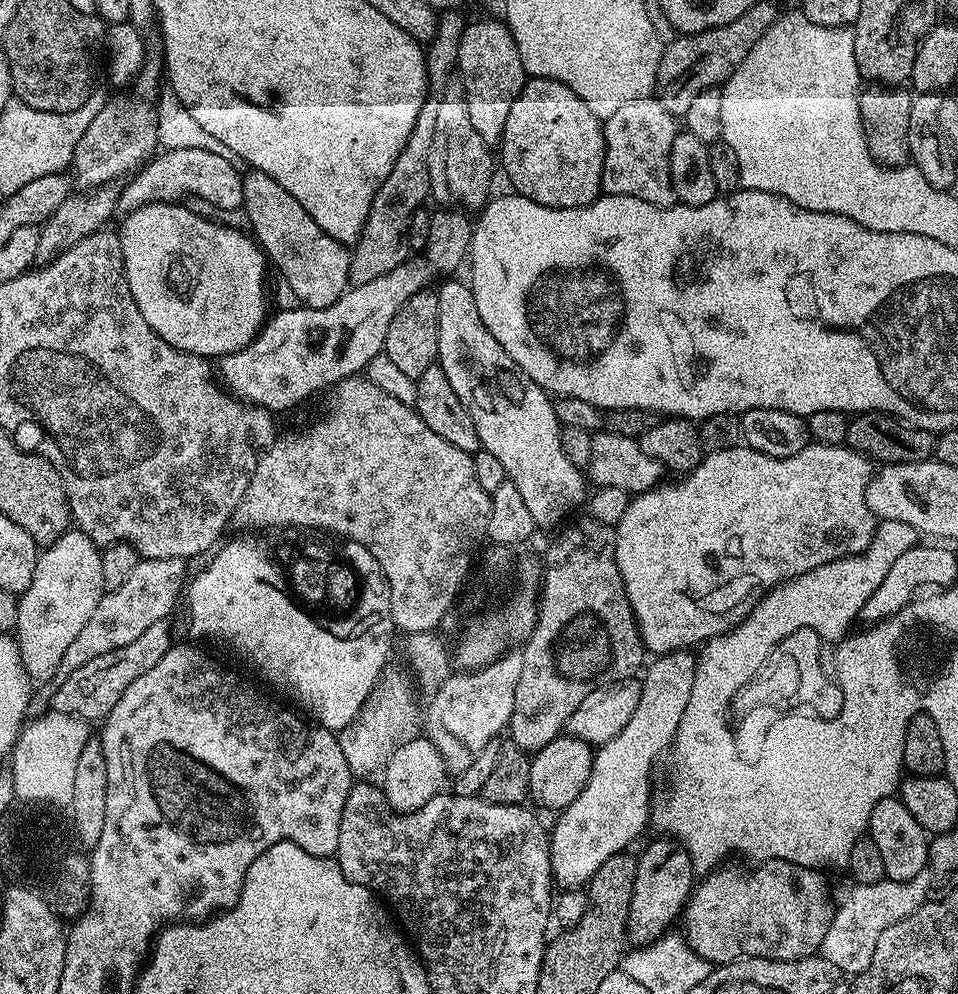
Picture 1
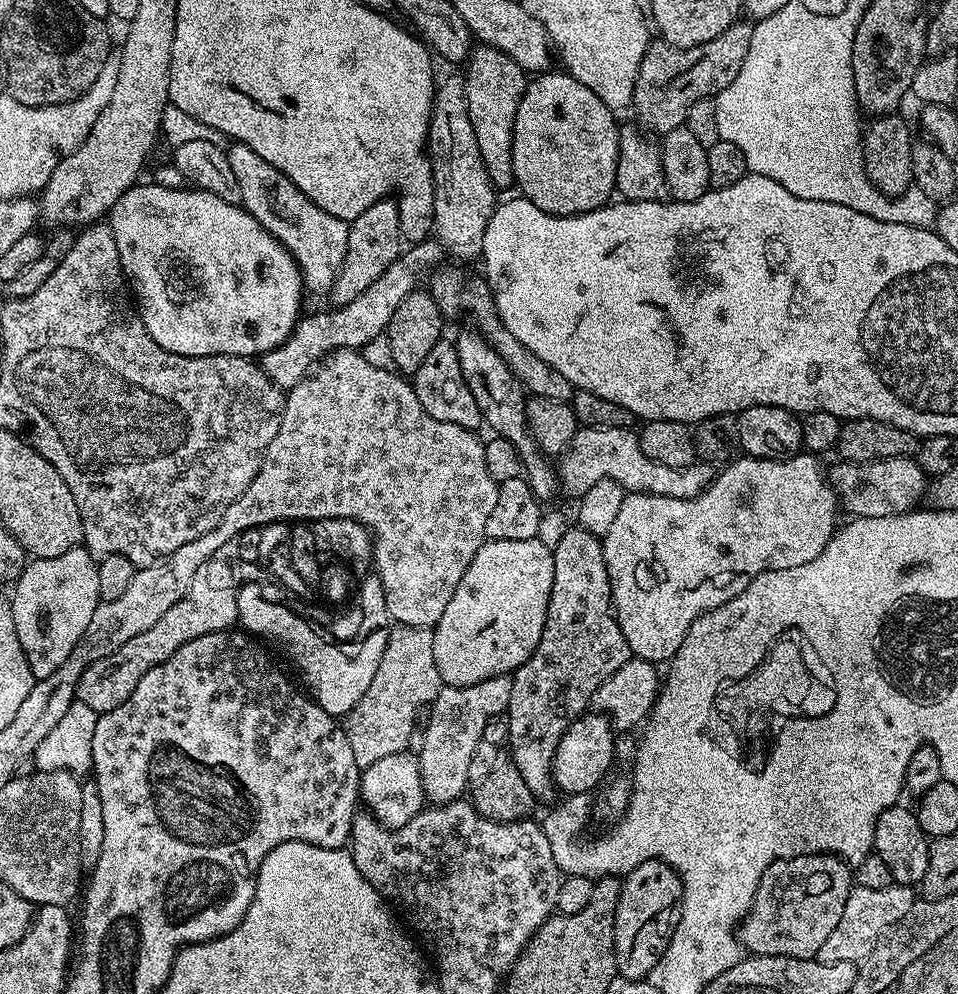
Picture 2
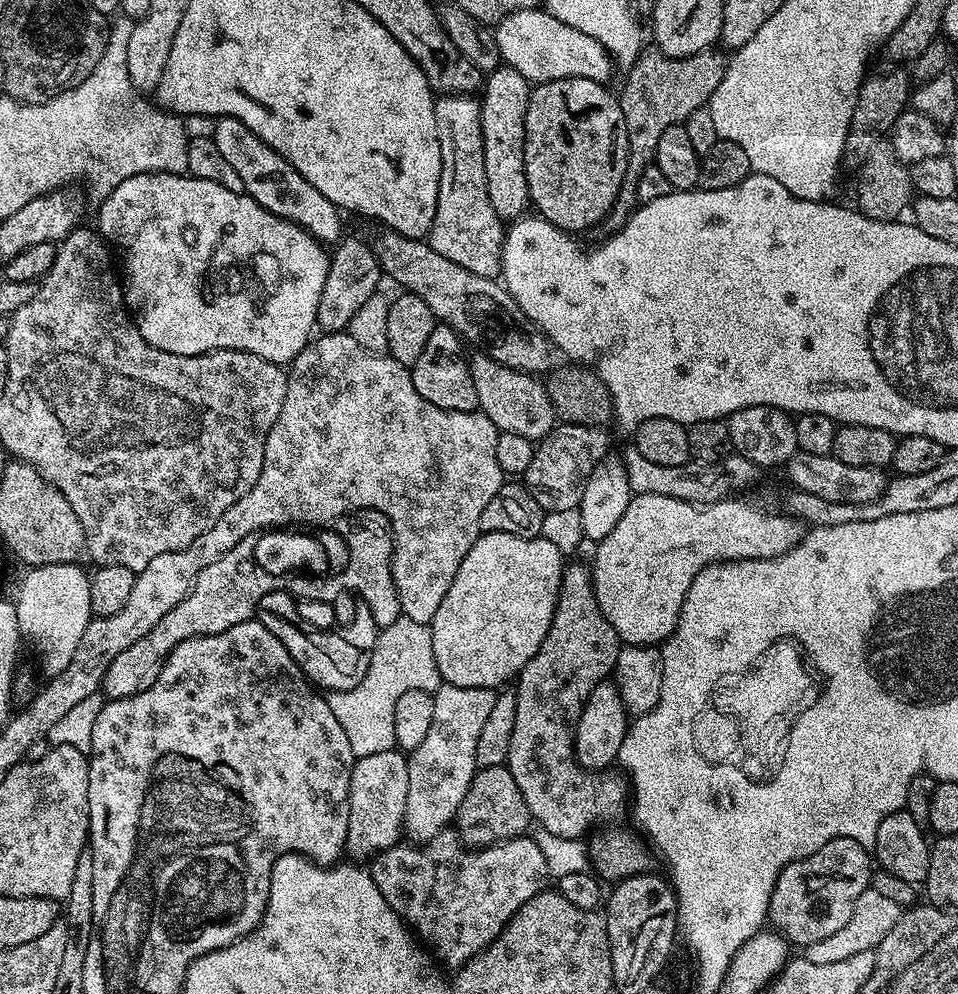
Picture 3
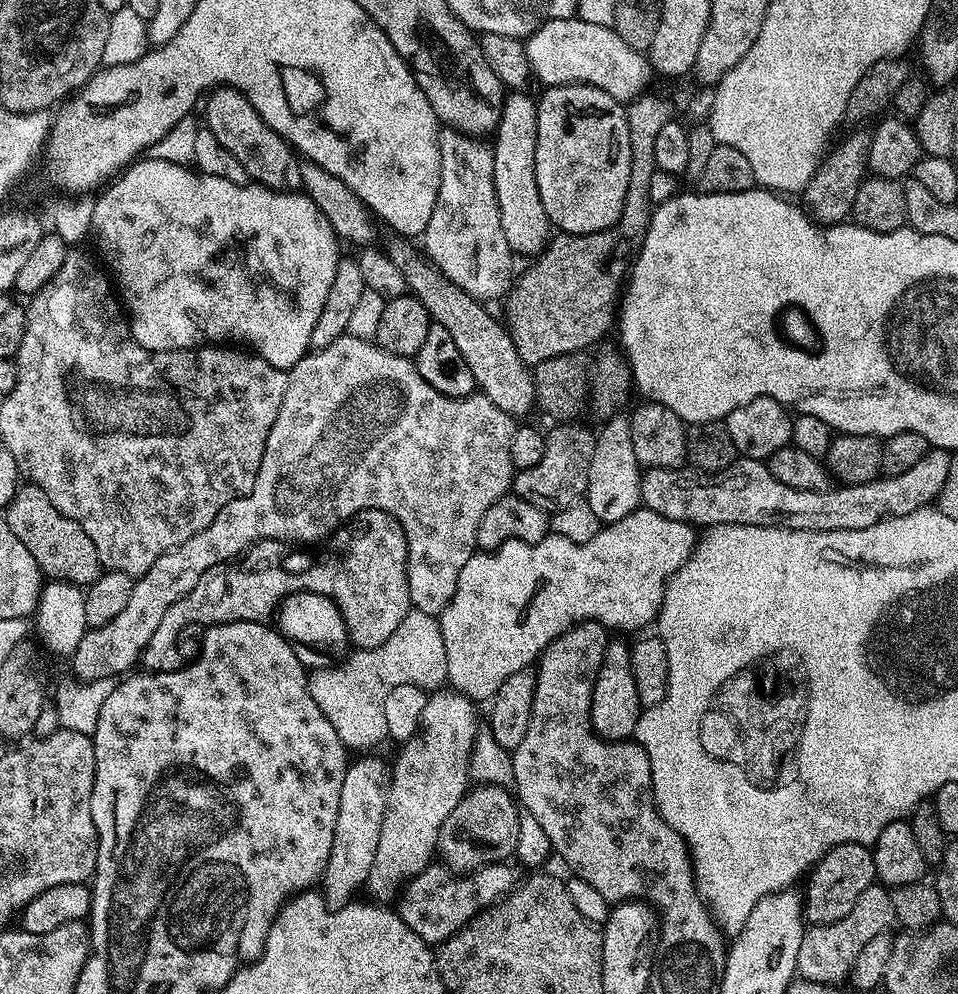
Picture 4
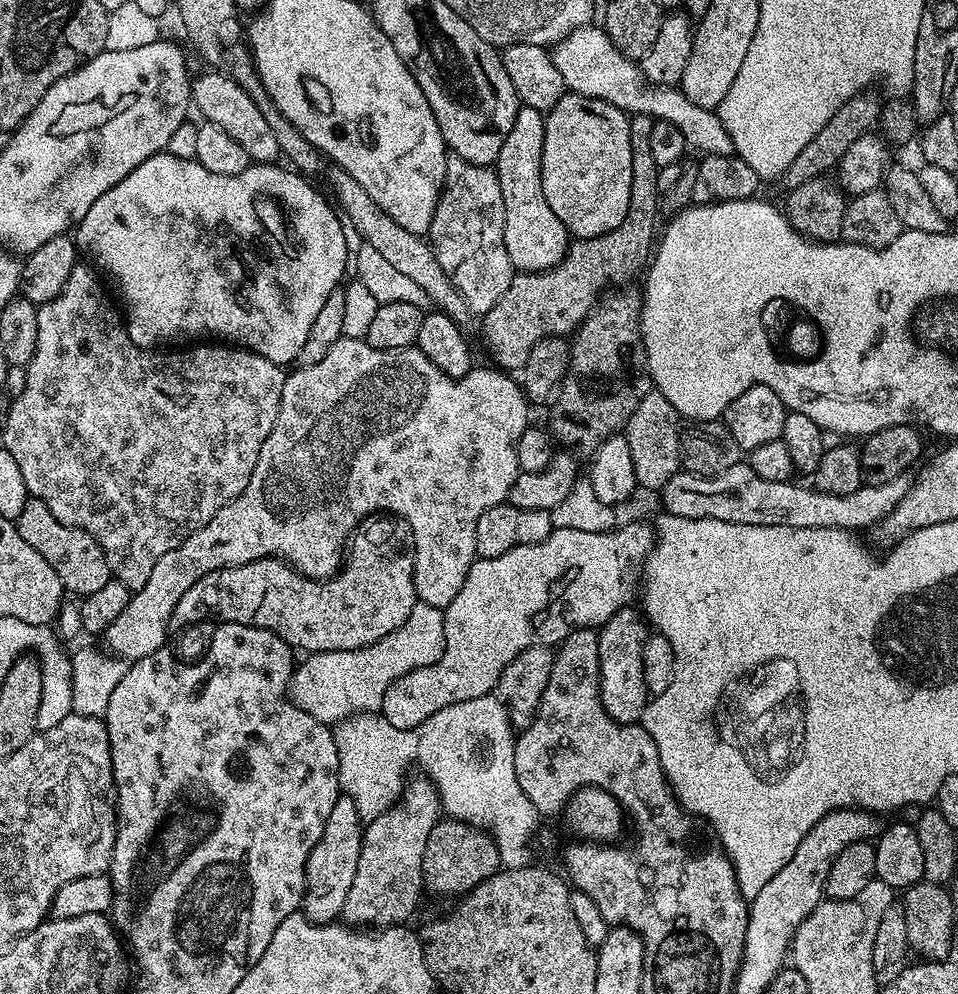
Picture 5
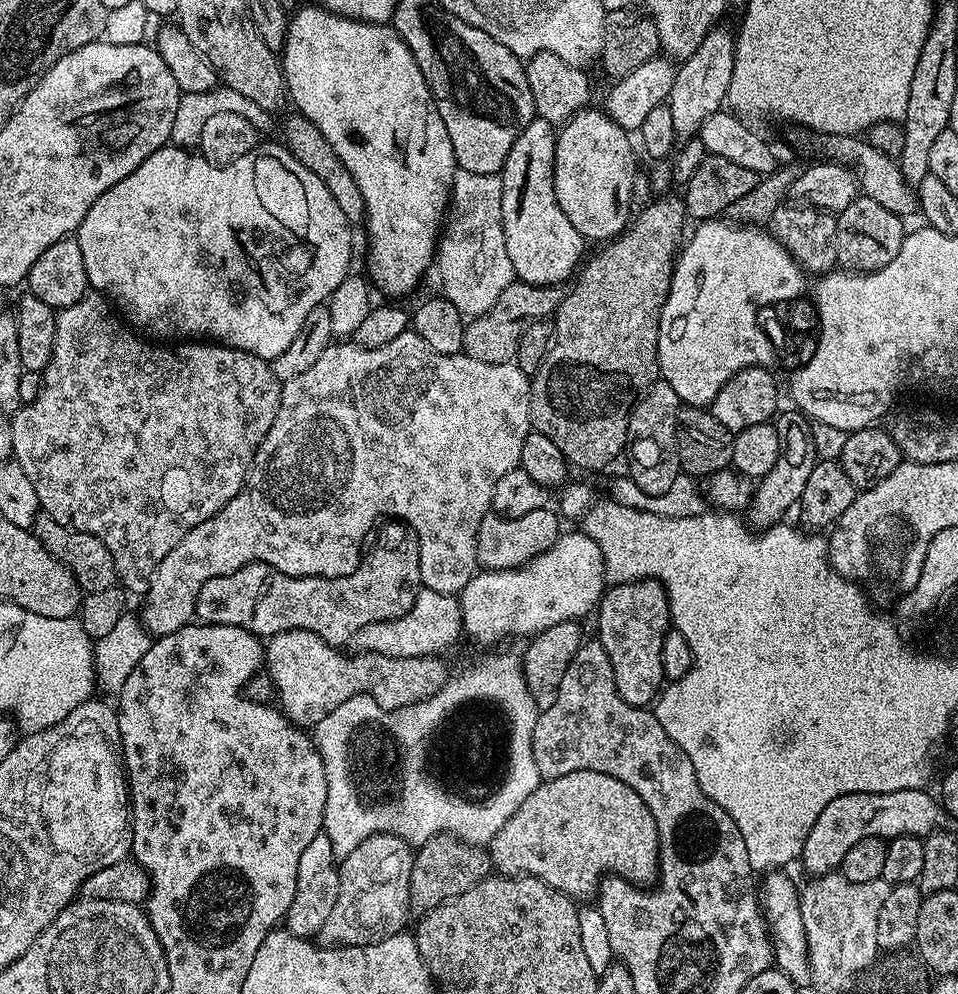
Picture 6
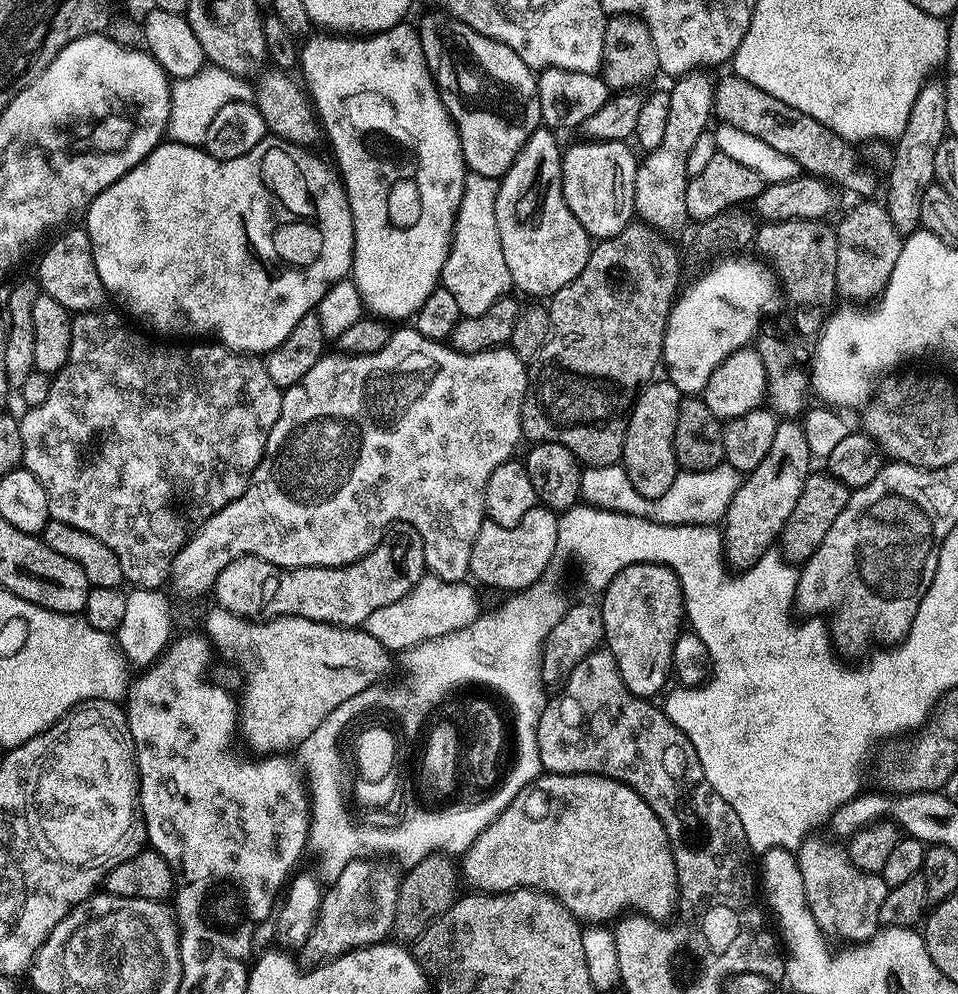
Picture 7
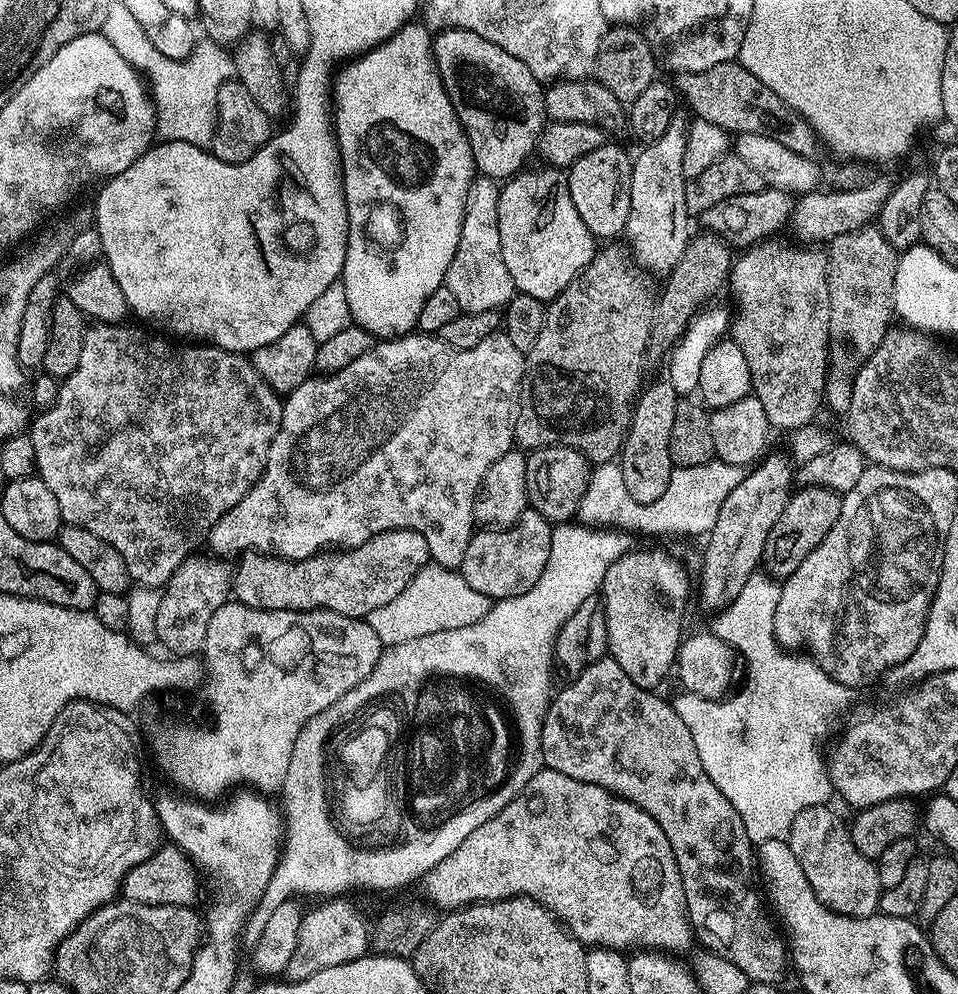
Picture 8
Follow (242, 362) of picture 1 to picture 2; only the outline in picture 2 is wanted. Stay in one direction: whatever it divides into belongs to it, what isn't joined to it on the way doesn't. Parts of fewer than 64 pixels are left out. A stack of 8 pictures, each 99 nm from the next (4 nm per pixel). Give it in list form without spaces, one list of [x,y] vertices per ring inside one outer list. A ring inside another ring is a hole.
[[[424,238],[413,244],[416,245],[409,252],[408,249],[401,251],[398,259],[380,275],[378,282],[366,286],[366,290],[362,290],[362,294],[358,294],[354,302],[333,307],[333,312],[316,312],[313,316],[305,315],[297,320],[296,327],[292,329],[286,342],[264,353],[262,367],[265,374],[281,390],[287,390],[298,386],[298,382],[302,382],[304,377],[330,353],[336,352],[339,348],[360,350],[366,342],[370,342],[370,338],[385,335],[390,318],[394,318],[394,310],[398,310],[402,298],[417,291],[425,277],[441,263],[442,249],[439,240]]]

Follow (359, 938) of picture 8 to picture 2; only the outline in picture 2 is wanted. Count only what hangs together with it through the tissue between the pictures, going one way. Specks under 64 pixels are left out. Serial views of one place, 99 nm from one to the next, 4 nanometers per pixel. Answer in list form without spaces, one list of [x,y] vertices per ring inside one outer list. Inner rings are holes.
[[[511,675],[495,676],[486,682],[461,688],[441,687],[438,698],[427,713],[428,725],[424,728],[424,741],[418,751],[425,801],[433,805],[449,804],[465,795],[470,784],[468,771],[470,758],[474,758],[474,746],[478,746],[478,738],[482,738],[482,730],[486,730],[486,722],[507,713],[511,697]]]

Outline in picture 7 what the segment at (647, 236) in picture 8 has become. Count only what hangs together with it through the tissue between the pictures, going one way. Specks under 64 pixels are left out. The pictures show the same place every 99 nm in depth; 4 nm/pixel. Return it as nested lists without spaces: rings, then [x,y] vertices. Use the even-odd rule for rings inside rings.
[[[703,71],[687,72],[670,88],[670,115],[662,142],[639,161],[634,186],[635,215],[649,228],[660,234],[680,232],[689,223],[686,214],[686,186],[688,185],[688,155],[694,142],[709,131],[708,119],[714,116],[714,80]]]

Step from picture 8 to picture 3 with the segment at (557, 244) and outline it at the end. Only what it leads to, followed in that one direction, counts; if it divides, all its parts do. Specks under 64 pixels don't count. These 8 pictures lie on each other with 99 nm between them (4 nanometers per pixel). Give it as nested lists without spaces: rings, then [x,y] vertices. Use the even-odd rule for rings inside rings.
[[[507,66],[495,68],[487,73],[482,84],[484,97],[479,97],[480,121],[482,122],[482,150],[486,162],[486,190],[490,194],[490,202],[500,215],[501,221],[511,222],[527,213],[530,208],[528,187],[526,186],[526,170],[524,169],[524,115],[528,105],[530,83],[516,69]]]

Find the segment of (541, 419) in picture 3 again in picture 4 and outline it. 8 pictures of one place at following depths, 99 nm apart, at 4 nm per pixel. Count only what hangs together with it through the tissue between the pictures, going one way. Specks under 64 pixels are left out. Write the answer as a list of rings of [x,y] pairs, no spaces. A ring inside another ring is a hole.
[[[396,243],[400,244],[392,244],[388,248],[393,266],[404,275],[408,283],[407,291],[420,299],[433,321],[441,324],[454,337],[458,351],[462,353],[462,358],[466,358],[466,366],[470,366],[470,374],[474,374],[477,389],[507,416],[519,418],[531,408],[535,409],[537,402],[536,387],[532,381],[533,369],[522,362],[507,327],[499,319],[496,321],[476,297],[466,294],[454,282],[447,280],[431,260],[421,255],[418,248],[416,253],[412,245],[415,243]]]

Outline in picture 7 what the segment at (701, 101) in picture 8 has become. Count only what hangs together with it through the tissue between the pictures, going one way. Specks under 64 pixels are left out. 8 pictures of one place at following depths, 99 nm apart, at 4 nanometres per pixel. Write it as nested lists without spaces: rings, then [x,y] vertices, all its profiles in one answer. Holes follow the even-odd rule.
[[[727,75],[714,84],[714,116],[719,123],[738,126],[738,130],[762,138],[762,142],[786,154],[786,158],[794,158],[796,165],[807,175],[831,182],[837,189],[845,188],[856,198],[875,197],[872,195],[876,192],[877,177],[862,167],[857,149],[849,141],[822,126],[822,122],[810,118],[810,114],[802,114],[802,110],[794,110],[794,106],[786,106],[786,102],[774,98],[774,94],[766,94],[766,90],[754,86],[743,76]]]

